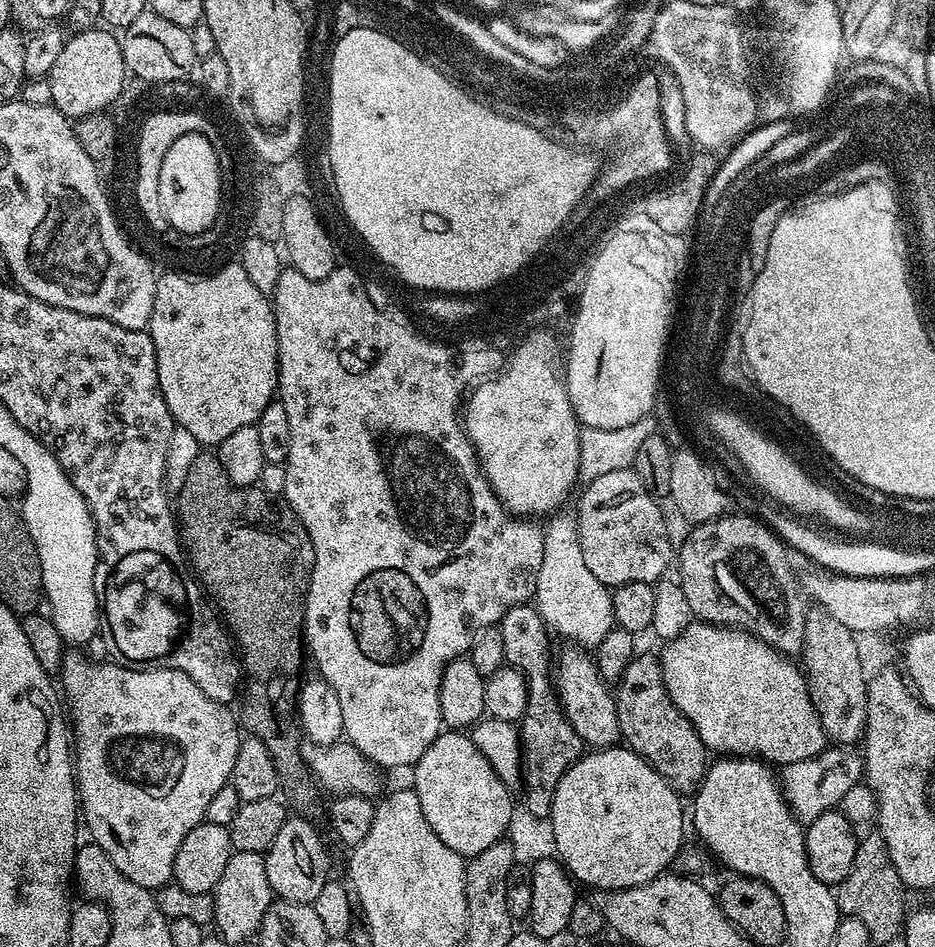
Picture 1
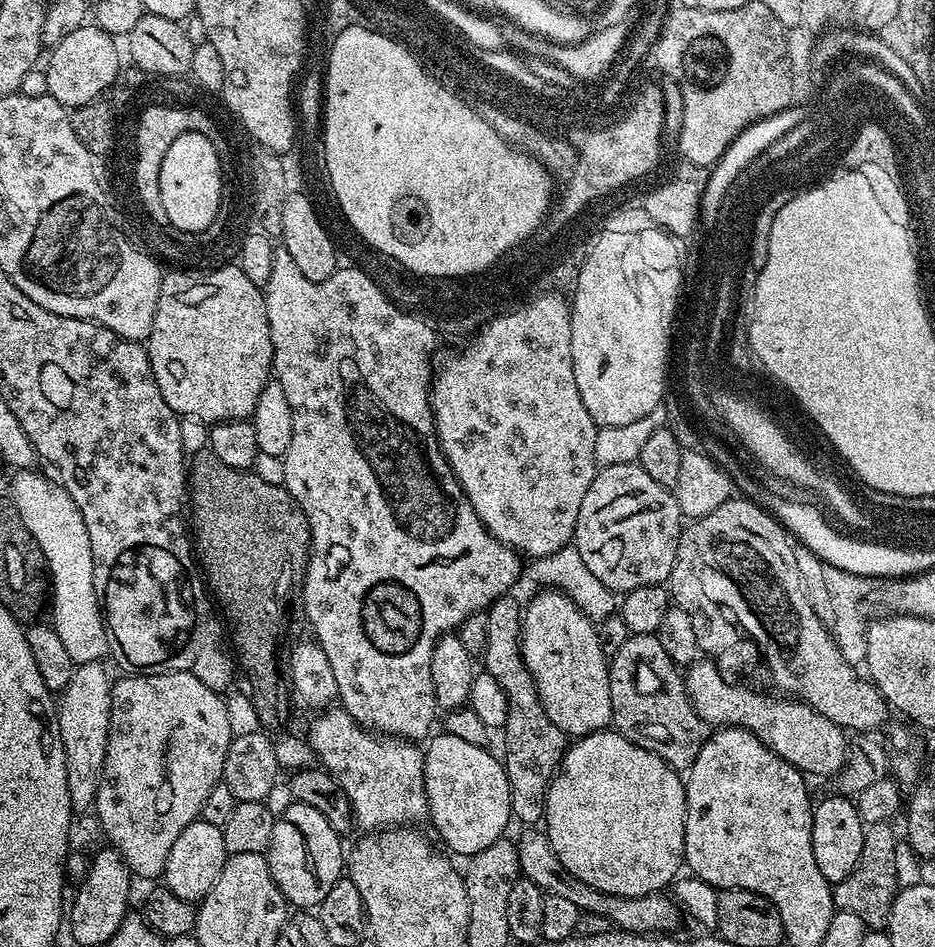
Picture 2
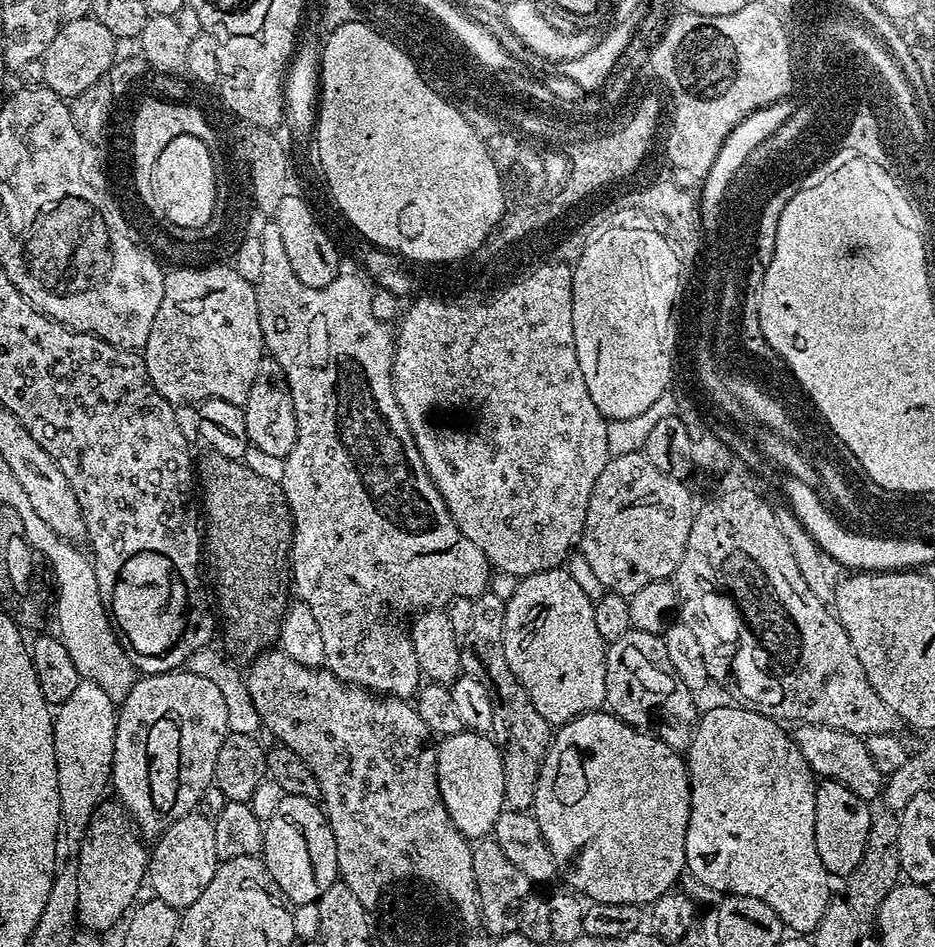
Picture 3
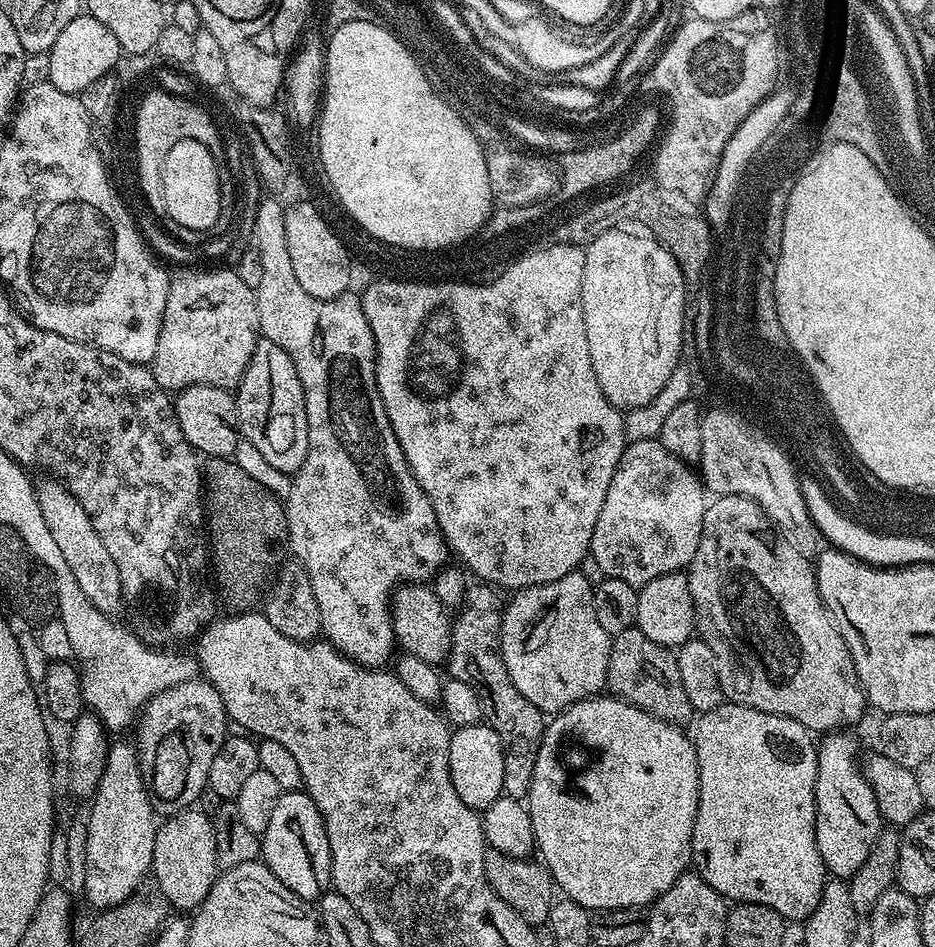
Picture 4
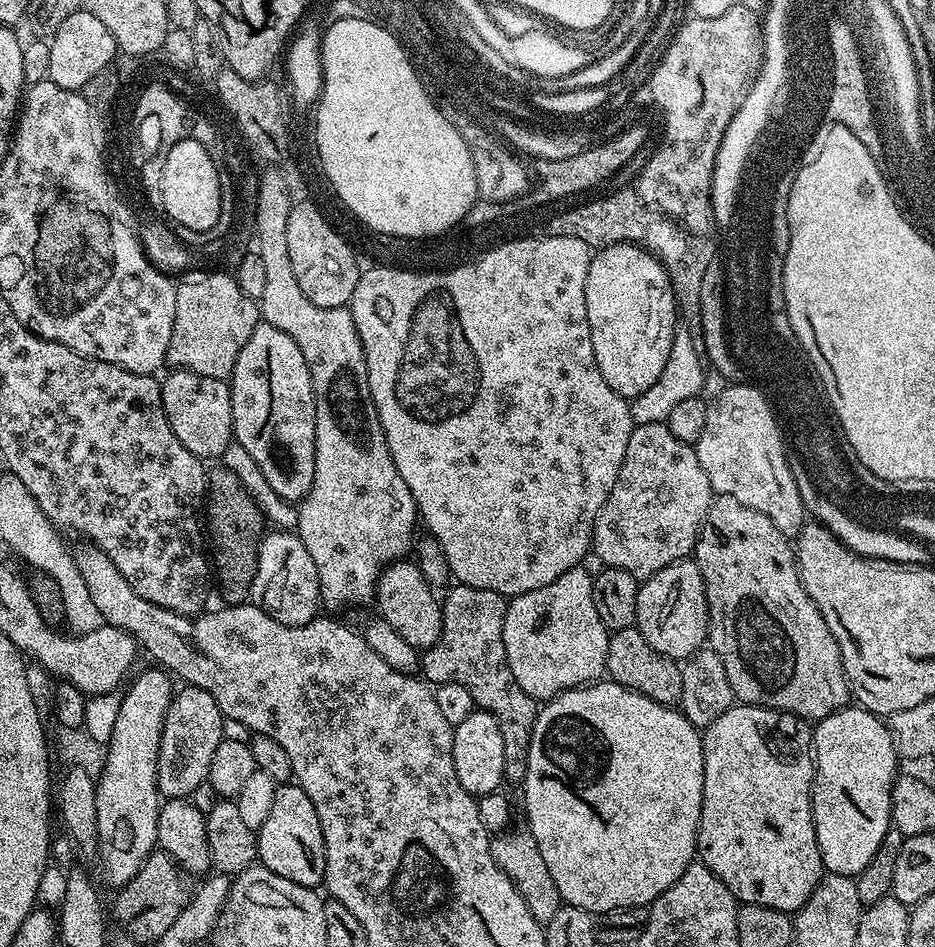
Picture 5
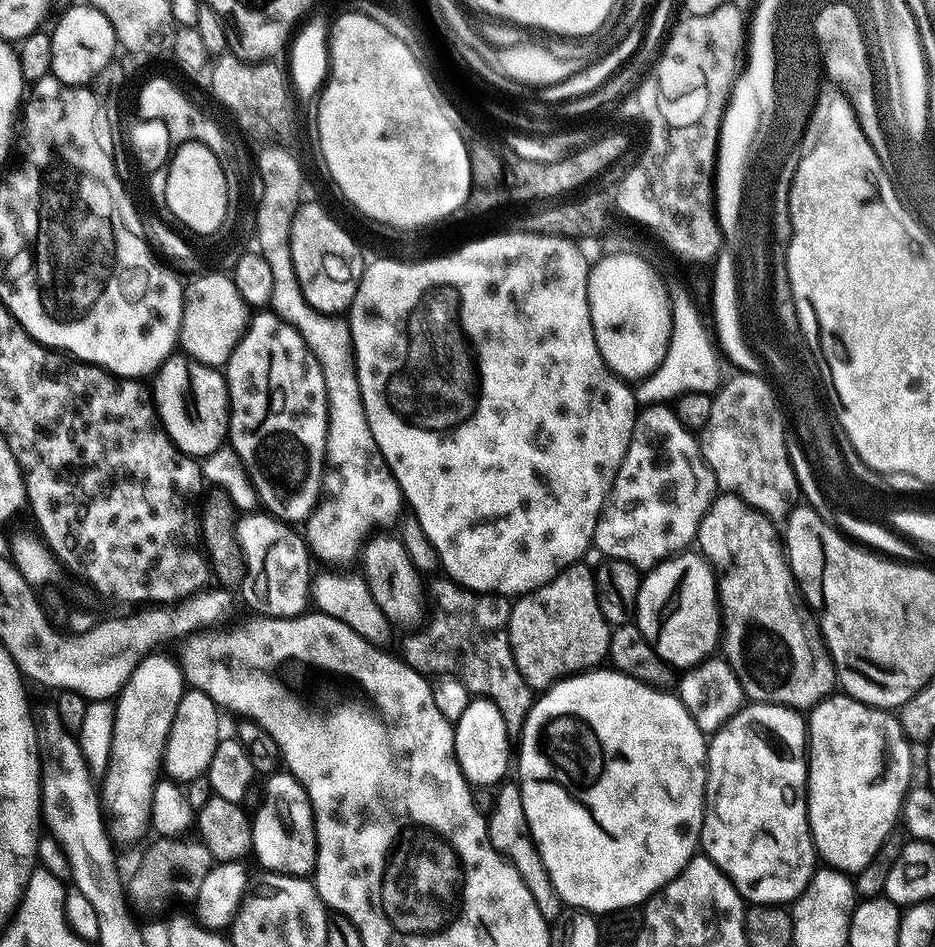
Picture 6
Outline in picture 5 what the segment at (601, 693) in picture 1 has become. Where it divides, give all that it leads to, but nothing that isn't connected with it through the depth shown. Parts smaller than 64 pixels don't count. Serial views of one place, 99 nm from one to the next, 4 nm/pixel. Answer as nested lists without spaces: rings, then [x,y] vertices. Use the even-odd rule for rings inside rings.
[[[577,566],[566,570],[566,574],[554,578],[554,582],[538,590],[524,592],[508,600],[502,642],[510,662],[510,674],[514,674],[514,682],[518,682],[518,686],[522,686],[522,690],[526,690],[526,694],[530,694],[537,702],[547,702],[572,688],[583,688],[605,675],[610,633],[602,618],[598,618],[598,609],[594,607],[592,577],[591,571],[587,572],[584,566]]]

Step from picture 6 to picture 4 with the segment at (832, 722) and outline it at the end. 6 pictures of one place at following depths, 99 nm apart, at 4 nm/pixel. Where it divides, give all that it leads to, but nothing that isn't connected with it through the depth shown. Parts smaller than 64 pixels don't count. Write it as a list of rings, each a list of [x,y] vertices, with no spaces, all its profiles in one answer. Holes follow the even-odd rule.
[[[852,734],[829,735],[825,739],[828,741],[819,745],[816,762],[816,841],[825,869],[836,878],[851,878],[858,866],[866,862],[882,827],[882,817],[872,787],[868,785],[858,760],[856,764],[856,740],[848,735]]]

